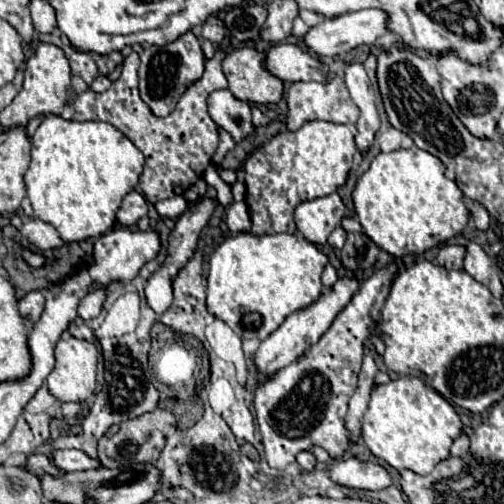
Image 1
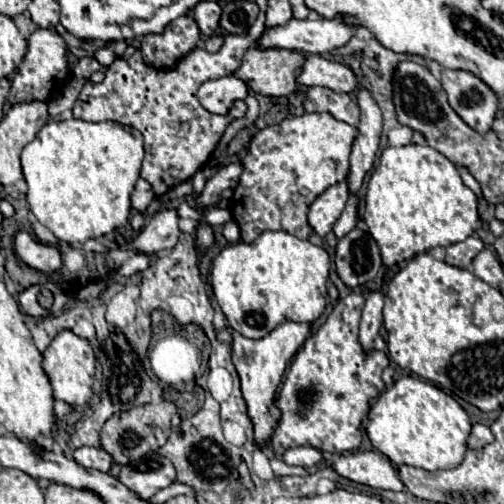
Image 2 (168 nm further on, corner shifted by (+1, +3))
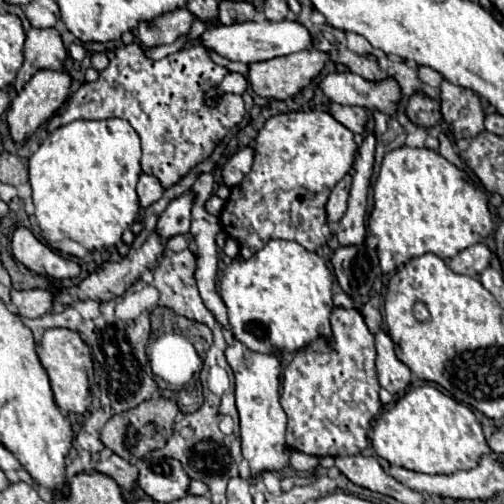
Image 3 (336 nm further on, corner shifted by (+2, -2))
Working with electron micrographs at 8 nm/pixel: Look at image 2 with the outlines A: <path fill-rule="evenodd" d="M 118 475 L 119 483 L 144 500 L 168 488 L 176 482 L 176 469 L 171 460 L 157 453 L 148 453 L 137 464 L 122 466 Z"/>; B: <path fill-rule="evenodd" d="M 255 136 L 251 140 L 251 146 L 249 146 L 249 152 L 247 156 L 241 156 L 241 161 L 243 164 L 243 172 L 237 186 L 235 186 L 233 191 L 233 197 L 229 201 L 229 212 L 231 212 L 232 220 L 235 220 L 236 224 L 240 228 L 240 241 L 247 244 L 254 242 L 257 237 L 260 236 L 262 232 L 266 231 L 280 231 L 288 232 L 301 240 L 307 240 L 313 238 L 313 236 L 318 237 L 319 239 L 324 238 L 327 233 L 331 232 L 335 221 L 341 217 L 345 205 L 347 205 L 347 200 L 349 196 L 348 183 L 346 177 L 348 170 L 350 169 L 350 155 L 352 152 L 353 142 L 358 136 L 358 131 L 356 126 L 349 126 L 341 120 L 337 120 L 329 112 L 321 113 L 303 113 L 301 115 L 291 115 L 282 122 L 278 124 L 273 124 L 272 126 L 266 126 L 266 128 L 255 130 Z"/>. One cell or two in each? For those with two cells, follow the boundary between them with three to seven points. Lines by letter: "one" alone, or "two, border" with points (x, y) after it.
A: one
B: two, border (345, 180), (343, 179), (327, 187), (310, 204), (307, 221), (312, 227), (314, 235)

